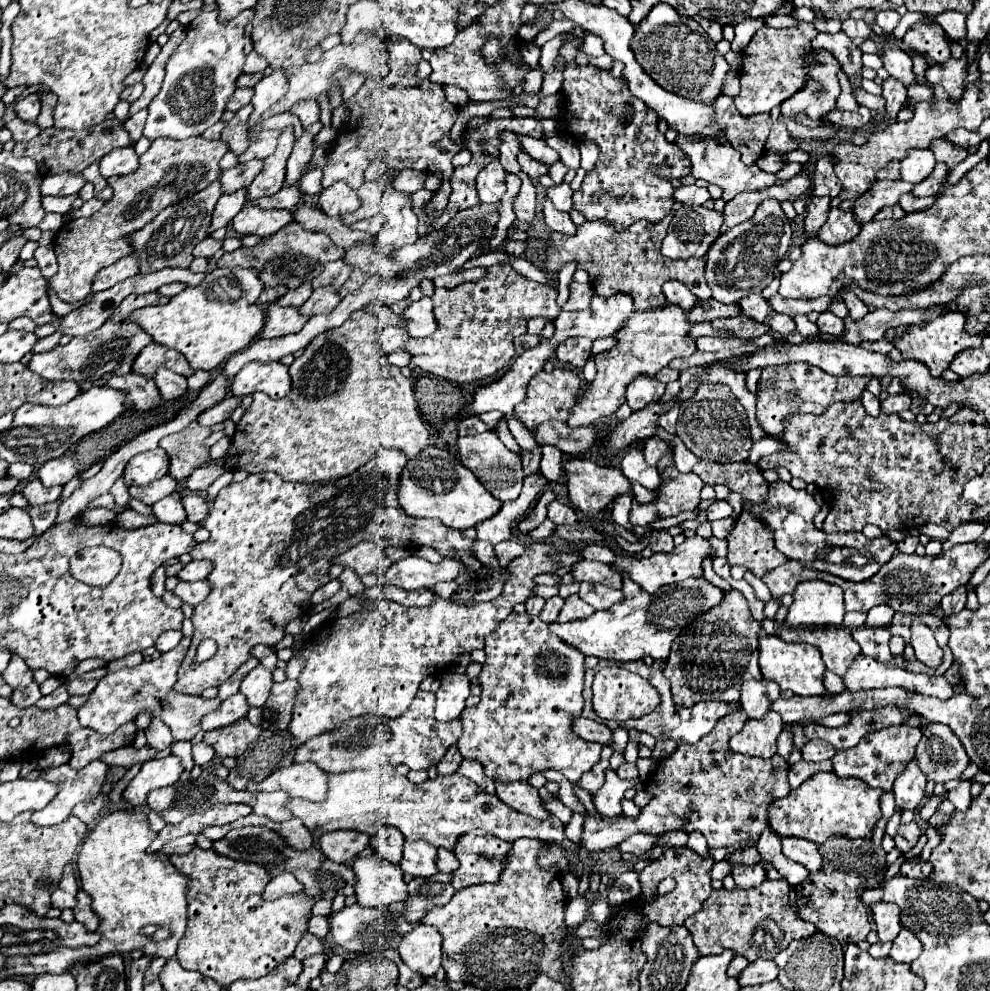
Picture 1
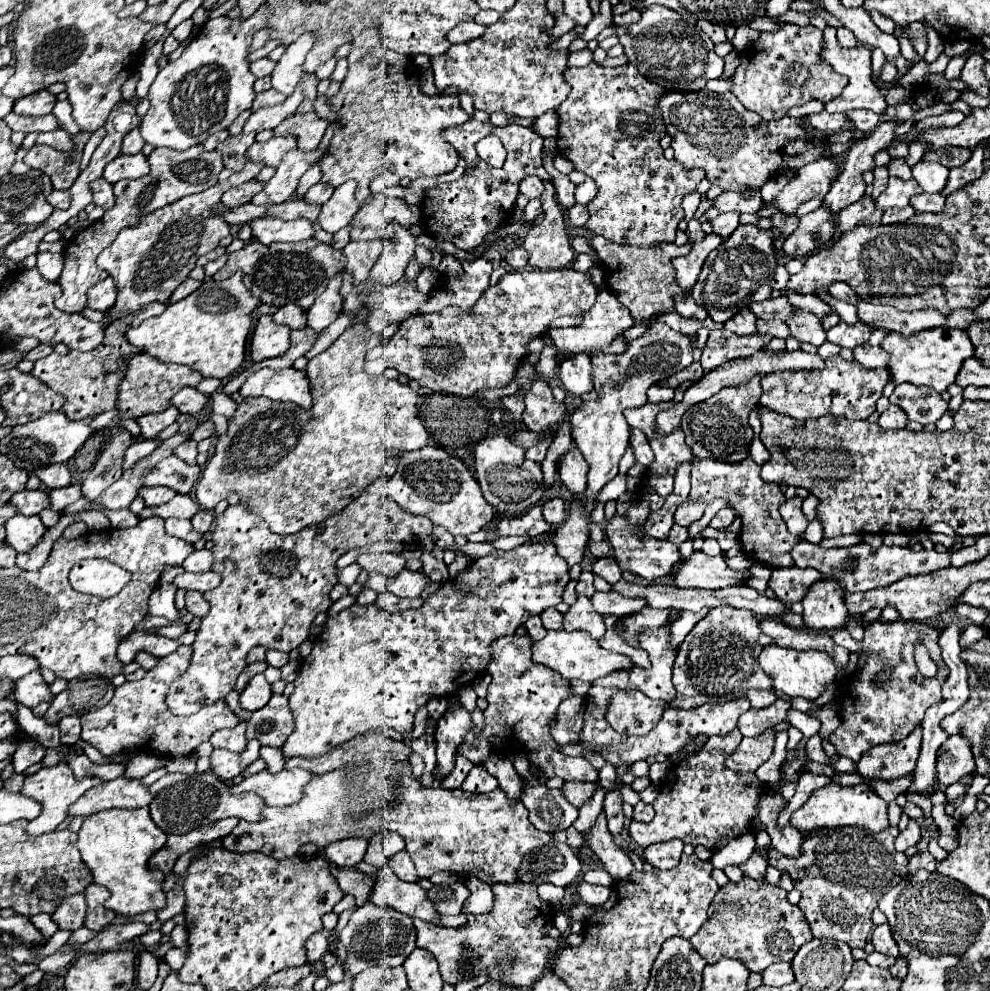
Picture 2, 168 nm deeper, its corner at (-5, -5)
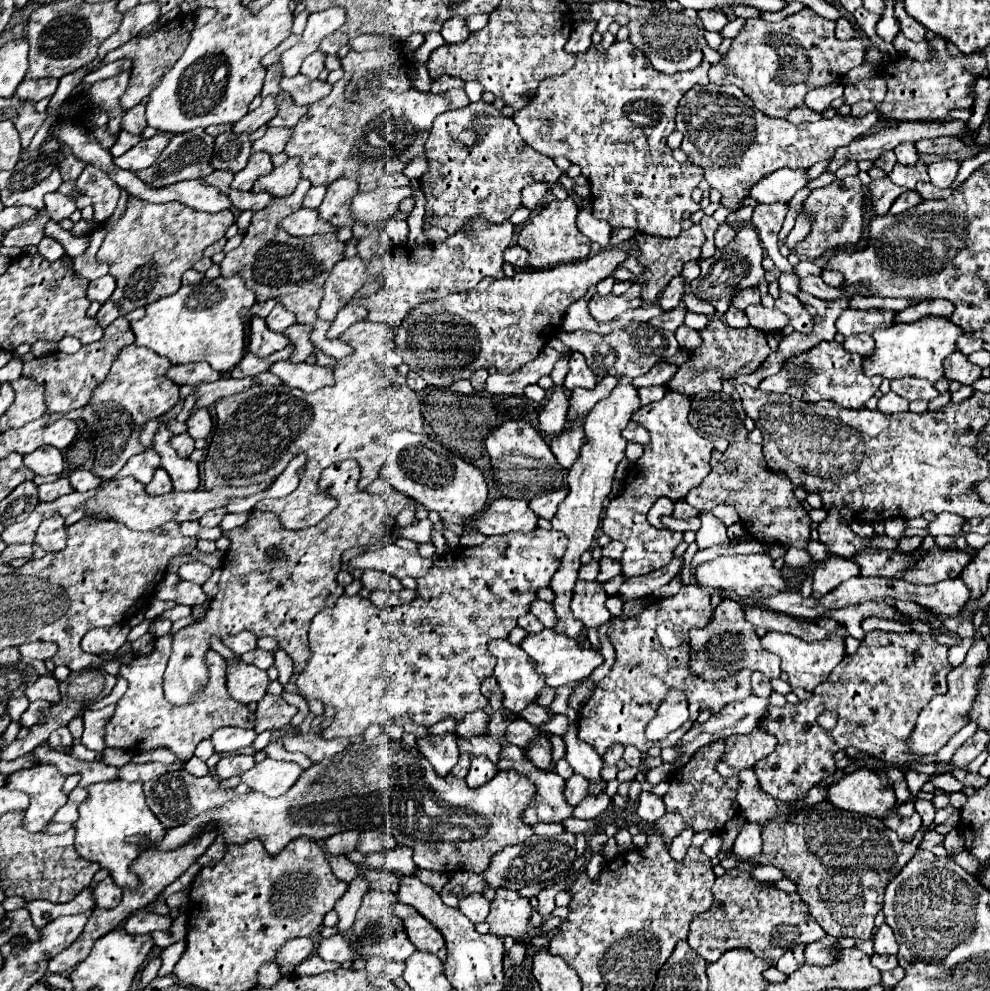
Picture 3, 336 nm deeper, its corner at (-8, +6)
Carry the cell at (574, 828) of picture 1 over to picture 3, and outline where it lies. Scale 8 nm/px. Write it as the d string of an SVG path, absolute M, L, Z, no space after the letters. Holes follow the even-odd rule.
M534 824L532 830L534 830L534 834L540 834L540 836L558 836L564 832L564 828L560 824Z

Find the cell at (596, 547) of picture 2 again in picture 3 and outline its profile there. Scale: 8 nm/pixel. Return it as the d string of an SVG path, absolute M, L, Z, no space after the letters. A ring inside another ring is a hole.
M614 540L608 546L602 548L602 554L608 556L608 558L612 558L612 560L620 560L622 558L622 552L624 552L624 544L614 542Z

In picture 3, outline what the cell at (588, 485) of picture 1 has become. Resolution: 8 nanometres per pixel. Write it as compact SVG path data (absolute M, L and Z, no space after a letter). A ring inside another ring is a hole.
M572 424L572 426L564 428L558 436L554 436L550 440L550 448L552 448L556 460L564 468L572 468L572 464L576 462L576 456L580 452L580 446L584 444L584 440L586 440L584 428L580 424Z

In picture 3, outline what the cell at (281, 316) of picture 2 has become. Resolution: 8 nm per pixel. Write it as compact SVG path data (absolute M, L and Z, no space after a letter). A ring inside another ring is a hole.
M276 304L272 308L272 312L266 316L266 326L272 330L272 332L284 332L288 326L292 326L296 322L296 316L292 316L290 312L284 310L282 304Z

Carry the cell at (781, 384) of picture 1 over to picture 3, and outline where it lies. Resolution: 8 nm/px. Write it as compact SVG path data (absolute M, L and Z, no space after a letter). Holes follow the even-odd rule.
M820 342L818 346L814 346L814 348L810 348L810 350L806 350L806 352L802 352L802 354L796 354L792 360L790 360L790 368L786 366L786 362L784 362L784 366L782 366L784 370L780 370L778 374L774 374L774 376L768 376L768 378L764 378L762 382L760 382L760 390L762 392L778 392L778 394L790 394L790 396L794 396L794 398L798 398L798 400L804 400L804 402L820 402L820 400L834 400L834 402L838 402L840 406L844 406L844 408L862 408L864 406L864 402L870 398L870 396L874 396L874 392L880 388L880 384L882 384L882 378L880 376L874 376L874 378L868 378L864 372L862 372L862 356L856 356L856 354L852 354L852 352L846 352L844 350L844 346L842 344L836 344L836 342Z

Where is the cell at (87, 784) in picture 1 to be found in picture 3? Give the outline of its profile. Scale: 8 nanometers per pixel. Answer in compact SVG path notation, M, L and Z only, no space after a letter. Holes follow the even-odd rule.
M42 762L6 778L6 788L22 790L30 796L30 806L24 812L24 828L28 832L40 832L52 820L56 810L64 806L64 780L66 776L54 764Z

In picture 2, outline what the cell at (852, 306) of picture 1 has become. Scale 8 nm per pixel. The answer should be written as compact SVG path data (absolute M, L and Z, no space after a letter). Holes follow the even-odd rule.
M835 283L833 287L829 287L829 293L835 297L835 299L843 299L843 301L847 301L847 303L853 303L853 305L857 305L857 295L855 295L855 291L849 287L849 285L845 285L845 283Z

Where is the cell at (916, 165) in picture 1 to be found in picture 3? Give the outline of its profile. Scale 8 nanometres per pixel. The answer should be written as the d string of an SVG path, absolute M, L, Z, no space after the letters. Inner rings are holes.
M940 160L940 162L932 162L928 166L930 172L930 182L938 188L950 188L950 184L954 182L956 174L960 170L960 162L956 160Z

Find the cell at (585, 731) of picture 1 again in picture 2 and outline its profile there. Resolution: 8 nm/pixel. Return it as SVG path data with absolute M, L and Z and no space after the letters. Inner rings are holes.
M573 695L561 703L557 723L553 723L553 737L559 745L581 745L585 707L585 697L579 695Z

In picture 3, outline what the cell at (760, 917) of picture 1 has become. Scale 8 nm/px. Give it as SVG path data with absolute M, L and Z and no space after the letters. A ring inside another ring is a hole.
M736 868L718 876L712 886L714 902L708 912L696 916L690 924L688 944L706 960L716 962L724 952L732 948L746 948L758 958L778 960L788 948L798 944L810 944L826 936L816 920L812 920L808 906L798 894L788 894L778 888L764 888L762 882L754 882L748 872Z

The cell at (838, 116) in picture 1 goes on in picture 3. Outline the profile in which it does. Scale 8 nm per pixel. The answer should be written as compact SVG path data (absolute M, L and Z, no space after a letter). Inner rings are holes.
M796 106L794 110L790 110L788 112L788 116L786 116L786 120L788 122L792 122L792 124L802 124L802 122L816 122L818 118L822 118L818 112L812 112L812 110L808 110L806 106Z

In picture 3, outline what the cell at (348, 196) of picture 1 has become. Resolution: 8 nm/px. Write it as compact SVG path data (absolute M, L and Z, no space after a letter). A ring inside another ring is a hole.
M338 178L334 180L328 190L326 196L318 208L318 214L322 220L328 220L334 226L348 226L354 232L354 238L362 238L366 236L366 226L358 224L352 214L350 214L350 200L352 196L358 192L358 182L352 182L348 178Z

